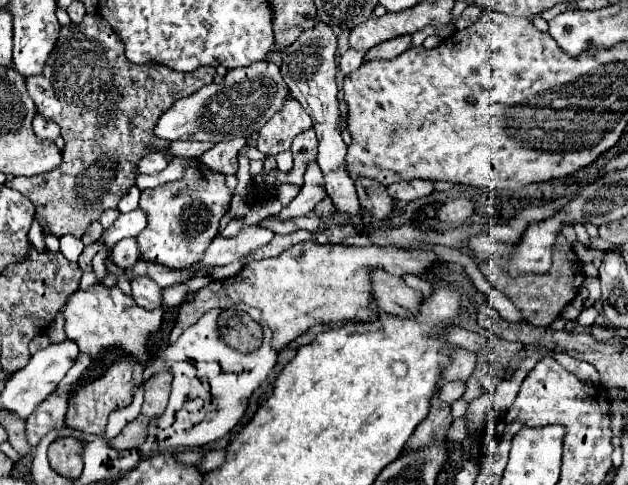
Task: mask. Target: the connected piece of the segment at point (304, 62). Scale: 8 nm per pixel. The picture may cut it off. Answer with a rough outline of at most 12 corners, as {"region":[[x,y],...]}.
{"region":[[323,20],[281,52],[291,96],[313,116],[333,204],[359,212],[345,172],[337,36]]}

